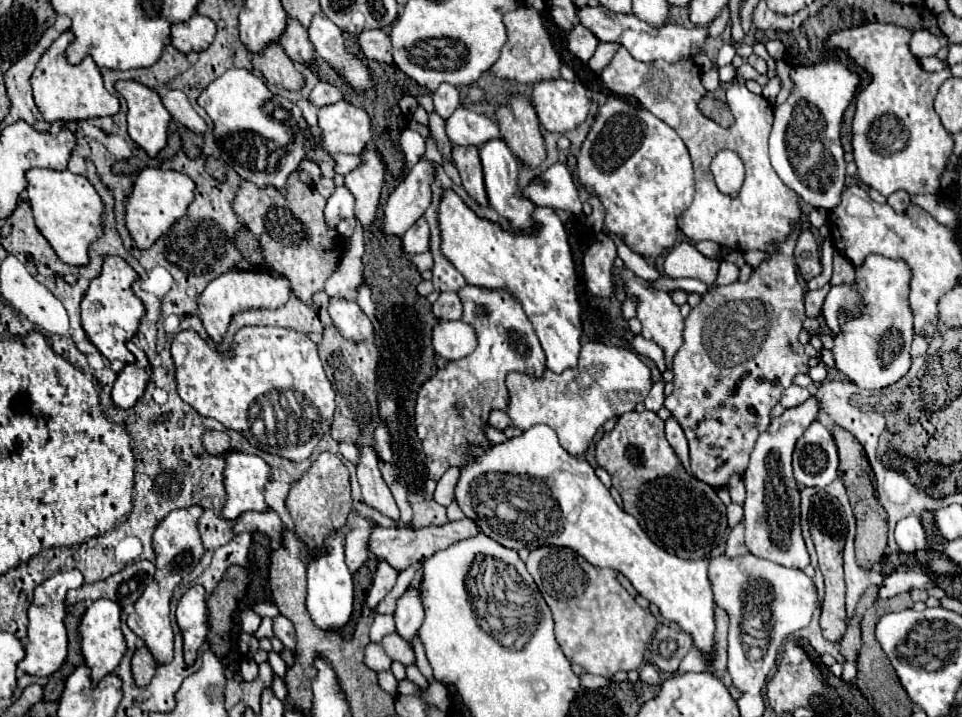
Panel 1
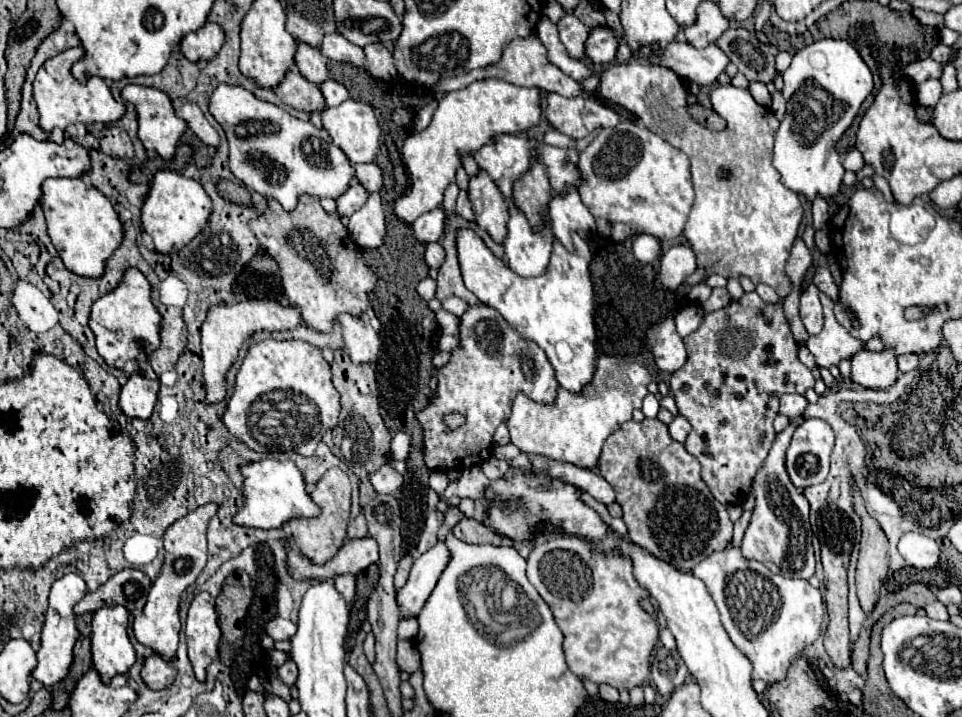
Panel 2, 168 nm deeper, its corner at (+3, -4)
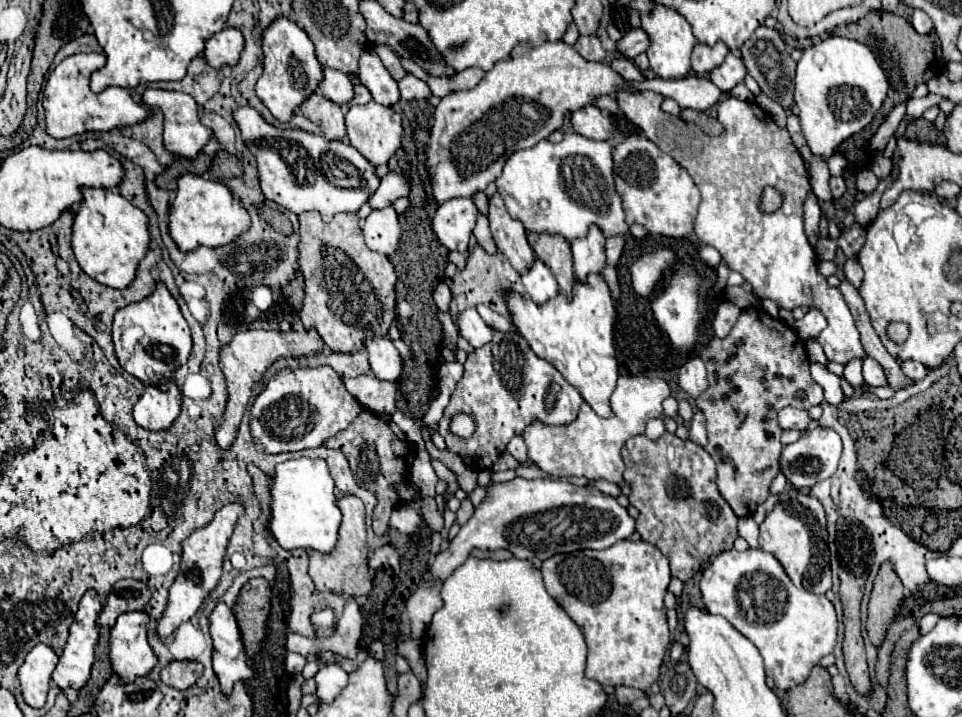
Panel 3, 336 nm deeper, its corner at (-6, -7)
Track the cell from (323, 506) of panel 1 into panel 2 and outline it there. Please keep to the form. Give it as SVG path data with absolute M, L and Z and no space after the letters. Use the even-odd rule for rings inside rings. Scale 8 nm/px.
M330 467L320 481L316 483L314 491L310 493L314 503L320 507L320 513L314 519L290 519L292 539L302 551L302 555L310 557L314 563L326 563L344 543L346 539L346 523L350 515L350 481L348 475L340 467Z

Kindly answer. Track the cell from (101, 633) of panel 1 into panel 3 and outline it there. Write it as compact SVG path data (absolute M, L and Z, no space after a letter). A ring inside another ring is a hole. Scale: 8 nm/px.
M127 612L111 628L111 664L121 682L147 676L159 662L147 642L147 612Z

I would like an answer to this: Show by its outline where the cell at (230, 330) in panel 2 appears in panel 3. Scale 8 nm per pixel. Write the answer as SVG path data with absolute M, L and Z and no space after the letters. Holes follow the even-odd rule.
M245 330L233 336L233 340L221 350L221 370L227 378L227 392L229 392L229 400L227 400L227 408L223 414L223 422L219 424L215 438L221 450L229 450L235 434L239 430L241 418L251 402L253 396L253 388L255 384L259 384L259 380L263 378L265 370L277 360L277 358L301 358L301 356L313 356L313 354L321 354L325 348L325 342L319 338L319 334L315 330L309 332L279 332L279 330Z

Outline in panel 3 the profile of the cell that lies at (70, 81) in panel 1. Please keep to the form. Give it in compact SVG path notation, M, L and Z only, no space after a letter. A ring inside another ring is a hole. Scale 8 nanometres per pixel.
M73 54L67 56L47 78L43 92L43 108L47 116L49 136L61 140L89 130L113 130L123 126L133 126L149 118L151 110L137 104L129 90L125 88L105 88L101 94L93 94L89 88L89 78L93 70L103 68L107 62L105 54Z

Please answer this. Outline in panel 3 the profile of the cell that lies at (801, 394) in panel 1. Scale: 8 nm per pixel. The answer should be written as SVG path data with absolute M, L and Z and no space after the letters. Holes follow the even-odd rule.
M787 406L787 408L779 410L777 422L779 422L779 426L781 426L783 430L791 430L791 428L793 428L793 430L805 432L805 430L809 428L809 424L811 424L811 418L809 418L809 414L807 414L805 410Z

